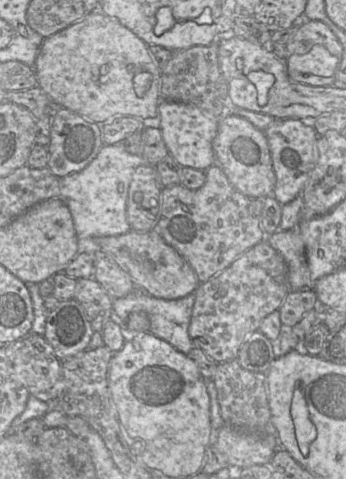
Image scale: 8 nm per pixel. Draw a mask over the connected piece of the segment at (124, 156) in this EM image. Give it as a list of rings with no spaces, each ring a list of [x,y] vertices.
[[[103,145],[97,156],[81,171],[60,178],[60,196],[68,206],[78,240],[116,236],[129,232],[126,217],[128,190],[141,158],[120,145]]]

